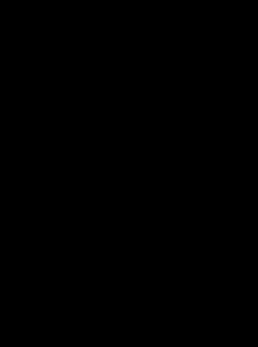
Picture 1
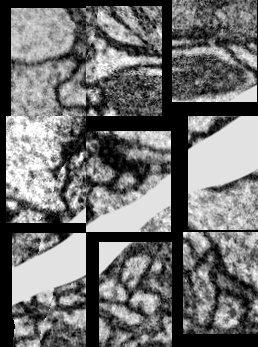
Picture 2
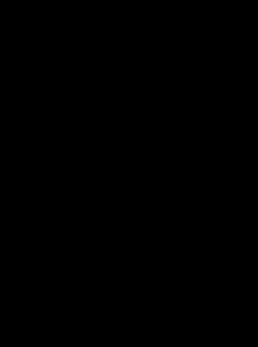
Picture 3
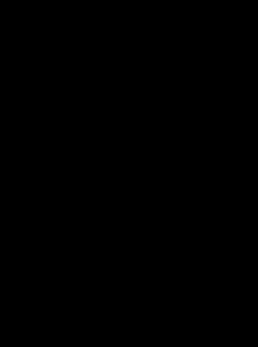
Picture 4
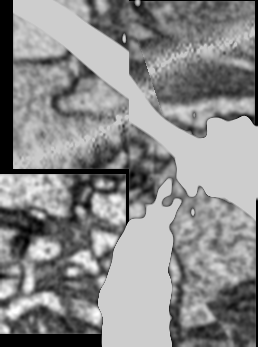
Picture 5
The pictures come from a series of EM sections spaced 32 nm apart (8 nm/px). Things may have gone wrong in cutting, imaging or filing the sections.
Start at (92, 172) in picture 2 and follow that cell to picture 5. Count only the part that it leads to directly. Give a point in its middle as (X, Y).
(101, 184)

